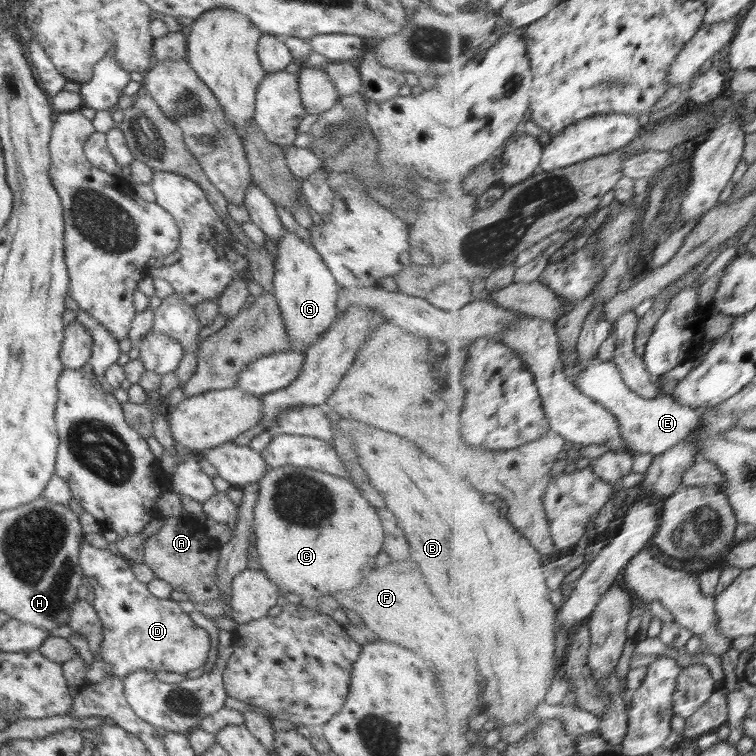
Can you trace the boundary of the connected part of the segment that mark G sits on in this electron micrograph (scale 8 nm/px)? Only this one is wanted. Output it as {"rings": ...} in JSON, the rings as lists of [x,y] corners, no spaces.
{"rings":[[[286,229],[277,247],[272,293],[277,298],[283,324],[291,340],[289,351],[304,354],[307,346],[316,342],[338,316],[336,301],[341,298],[340,287],[311,241]]]}

